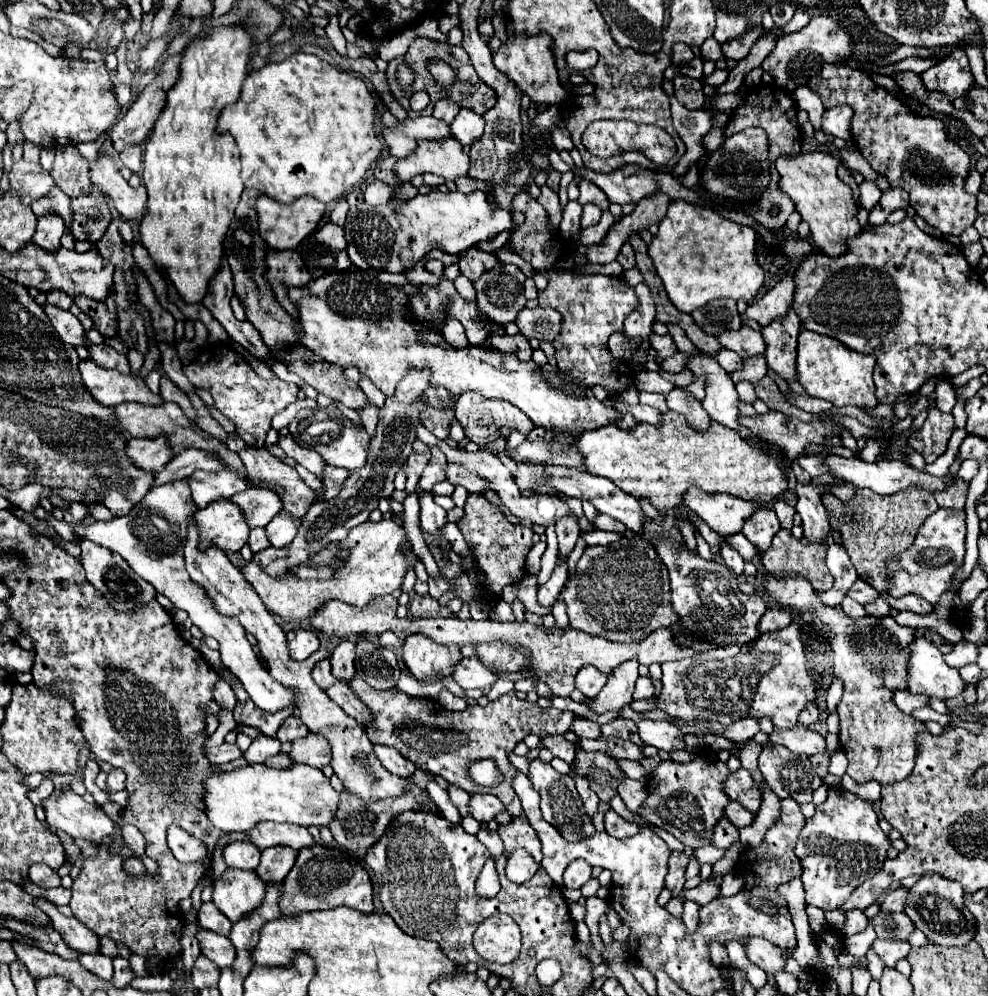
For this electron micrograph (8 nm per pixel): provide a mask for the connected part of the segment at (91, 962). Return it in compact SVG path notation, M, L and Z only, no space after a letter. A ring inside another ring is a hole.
M82 954L80 964L102 980L112 980L112 958L104 954Z

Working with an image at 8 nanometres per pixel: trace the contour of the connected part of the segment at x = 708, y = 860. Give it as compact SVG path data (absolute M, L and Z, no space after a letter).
M708 844L708 846L694 850L694 856L696 856L696 860L700 860L700 864L716 864L720 858L724 858L724 852L726 850L720 850L720 848Z

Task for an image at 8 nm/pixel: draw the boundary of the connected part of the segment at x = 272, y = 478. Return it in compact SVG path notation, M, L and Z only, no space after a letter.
M246 446L242 452L238 452L240 460L246 466L248 476L254 480L254 484L266 482L280 492L280 498L284 502L284 510L296 516L304 516L310 504L314 502L314 490L304 484L304 480L298 476L298 472L272 456L266 448L252 448Z

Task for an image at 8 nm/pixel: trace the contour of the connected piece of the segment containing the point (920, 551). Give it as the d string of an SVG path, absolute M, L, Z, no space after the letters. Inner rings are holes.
M938 508L936 514L928 516L928 520L920 526L914 544L908 552L902 552L898 560L890 562L888 570L894 572L894 580L890 584L890 596L902 598L904 594L916 594L930 604L938 604L940 596L954 588L956 570L964 562L964 538L966 538L966 510L958 508Z

